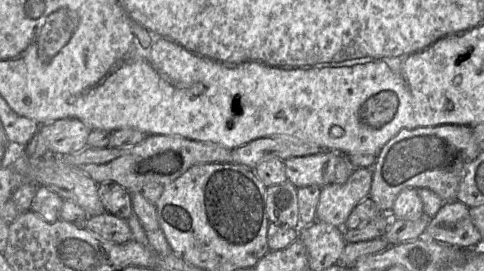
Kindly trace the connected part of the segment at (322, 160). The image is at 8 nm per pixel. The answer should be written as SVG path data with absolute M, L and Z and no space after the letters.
M335 151L292 157L284 162L287 179L297 188L342 184L356 169L346 154Z

